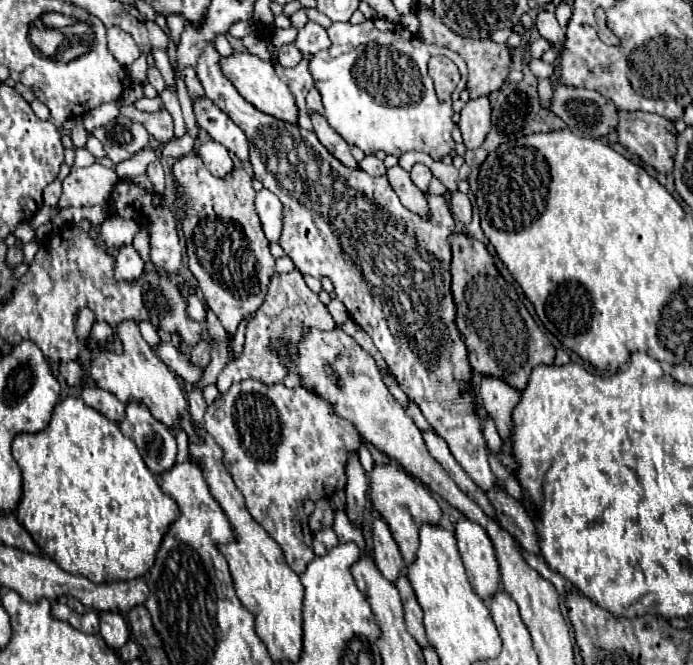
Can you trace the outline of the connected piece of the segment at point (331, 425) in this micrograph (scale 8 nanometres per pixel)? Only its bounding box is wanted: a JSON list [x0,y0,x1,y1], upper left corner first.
[204,378,362,574]

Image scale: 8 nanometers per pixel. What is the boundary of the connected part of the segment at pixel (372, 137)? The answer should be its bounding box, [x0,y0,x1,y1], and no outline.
[308,20,466,160]

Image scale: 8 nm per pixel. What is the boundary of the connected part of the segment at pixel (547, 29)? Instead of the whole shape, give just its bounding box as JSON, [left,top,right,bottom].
[536,10,564,48]

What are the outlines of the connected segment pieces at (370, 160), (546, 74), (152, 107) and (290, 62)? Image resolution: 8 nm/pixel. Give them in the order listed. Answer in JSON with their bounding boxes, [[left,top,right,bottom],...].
[[360,156,386,176],[532,60,554,80],[134,96,164,112],[278,44,302,68]]

